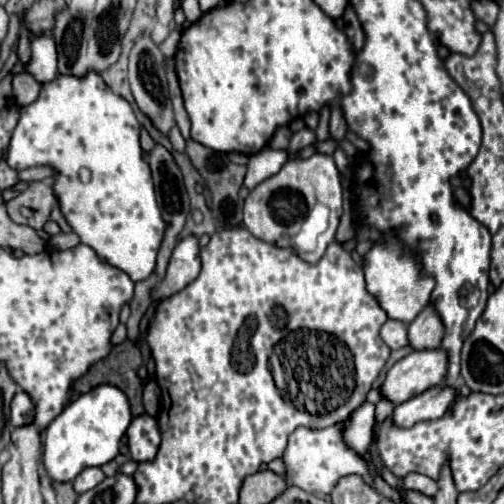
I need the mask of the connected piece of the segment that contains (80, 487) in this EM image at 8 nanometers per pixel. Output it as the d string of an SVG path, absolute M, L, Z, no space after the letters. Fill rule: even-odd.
M85 468L85 470L73 480L73 488L75 488L77 494L83 494L83 492L95 488L103 478L105 478L105 474L101 472L101 468Z

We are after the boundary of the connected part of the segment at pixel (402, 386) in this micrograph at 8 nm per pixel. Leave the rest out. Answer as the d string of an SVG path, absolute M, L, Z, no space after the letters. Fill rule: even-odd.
M443 348L413 350L387 372L381 386L383 396L401 404L427 388L441 384L447 376L447 366L449 354Z

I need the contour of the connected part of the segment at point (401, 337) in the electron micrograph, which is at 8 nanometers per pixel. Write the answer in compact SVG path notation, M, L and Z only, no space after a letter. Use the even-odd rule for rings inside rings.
M387 320L381 328L381 338L383 342L391 348L391 350L397 350L397 348L403 348L409 344L409 338L407 338L407 324L405 322L399 322L399 320Z

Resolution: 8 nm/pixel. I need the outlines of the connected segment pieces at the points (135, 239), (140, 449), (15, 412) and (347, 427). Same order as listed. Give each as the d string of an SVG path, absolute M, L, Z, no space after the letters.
M89 72L85 80L57 76L49 84L41 86L41 94L33 104L21 108L21 118L13 130L7 152L7 164L15 170L39 165L50 165L57 170L57 200L73 232L83 244L91 246L111 266L123 270L133 282L145 280L153 272L157 250L167 230L167 222L163 220L155 200L149 164L143 160L139 132L141 126L131 106L121 100L121 96L113 94L101 76L93 72Z
M141 414L141 416L133 418L127 438L129 438L131 458L135 462L153 460L153 456L157 454L159 444L161 444L161 432L159 432L157 418L153 418L149 414Z
M19 390L19 392L15 394L13 402L11 402L11 424L13 424L15 428L25 426L27 420L23 418L23 414L33 414L33 410L35 410L35 404L33 404L31 396L29 396L27 392Z
M367 402L361 408L357 408L357 412L353 412L353 416L345 424L341 424L341 428L345 432L345 442L353 450L365 454L365 458L369 458L367 448L369 448L371 434L373 434L371 432L373 420L375 420L375 404Z

